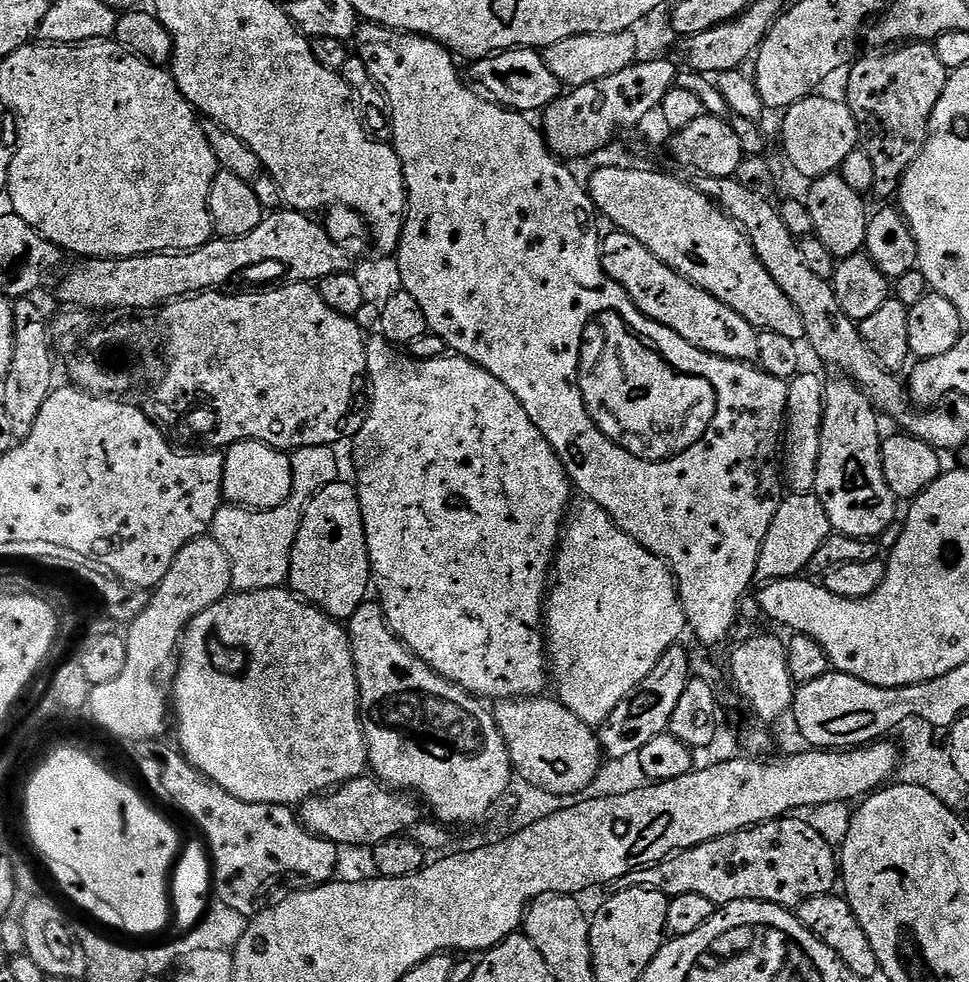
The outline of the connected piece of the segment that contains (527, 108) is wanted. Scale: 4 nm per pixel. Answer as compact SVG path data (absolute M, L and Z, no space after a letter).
M510 48L507 52L498 52L490 56L477 59L476 64L472 68L472 76L475 87L487 99L494 104L501 104L503 108L511 108L513 112L522 112L525 114L543 113L545 108L549 108L555 100L562 94L562 85L558 78L554 78L554 74L550 74L550 66L546 66L543 55L539 51L531 48Z

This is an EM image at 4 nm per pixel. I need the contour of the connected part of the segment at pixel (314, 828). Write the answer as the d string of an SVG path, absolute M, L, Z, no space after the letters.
M365 774L339 785L327 794L310 797L299 805L298 815L304 829L323 840L339 847L360 846L373 849L390 838L405 835L408 827L422 819L421 805L416 805L415 802L417 803L411 795L393 790Z

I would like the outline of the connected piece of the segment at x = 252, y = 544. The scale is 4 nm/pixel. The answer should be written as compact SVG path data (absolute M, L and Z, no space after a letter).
M328 445L299 448L291 455L292 496L282 506L263 510L222 506L214 514L210 535L218 542L218 546L222 546L222 550L226 550L226 558L230 558L232 586L235 591L253 592L288 584L292 547L300 529L300 520L304 517L304 509L316 493L339 479L335 452Z

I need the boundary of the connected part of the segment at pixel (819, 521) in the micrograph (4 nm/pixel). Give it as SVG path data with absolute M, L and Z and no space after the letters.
M814 494L785 495L778 506L778 514L774 514L774 522L770 522L770 530L766 530L756 563L756 580L771 582L799 577L803 573L800 571L811 565L822 542L826 542L831 535L832 523L830 518L826 518L826 510L818 497Z

